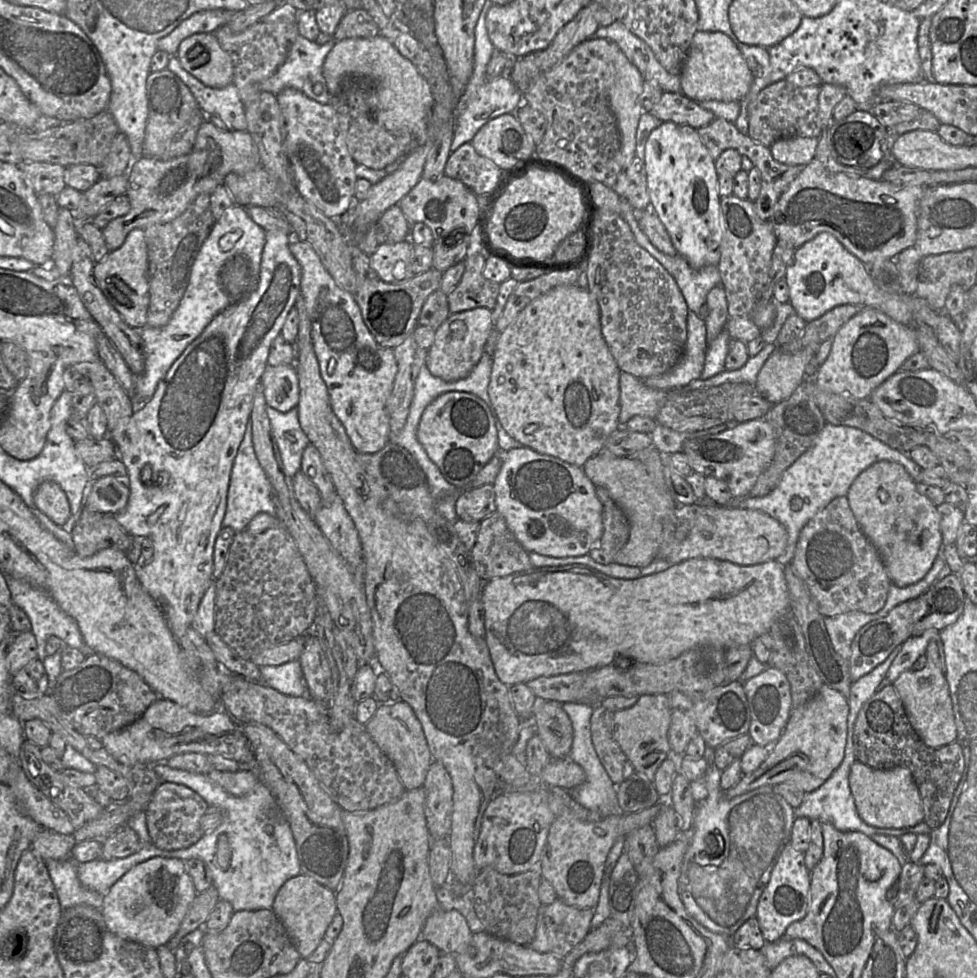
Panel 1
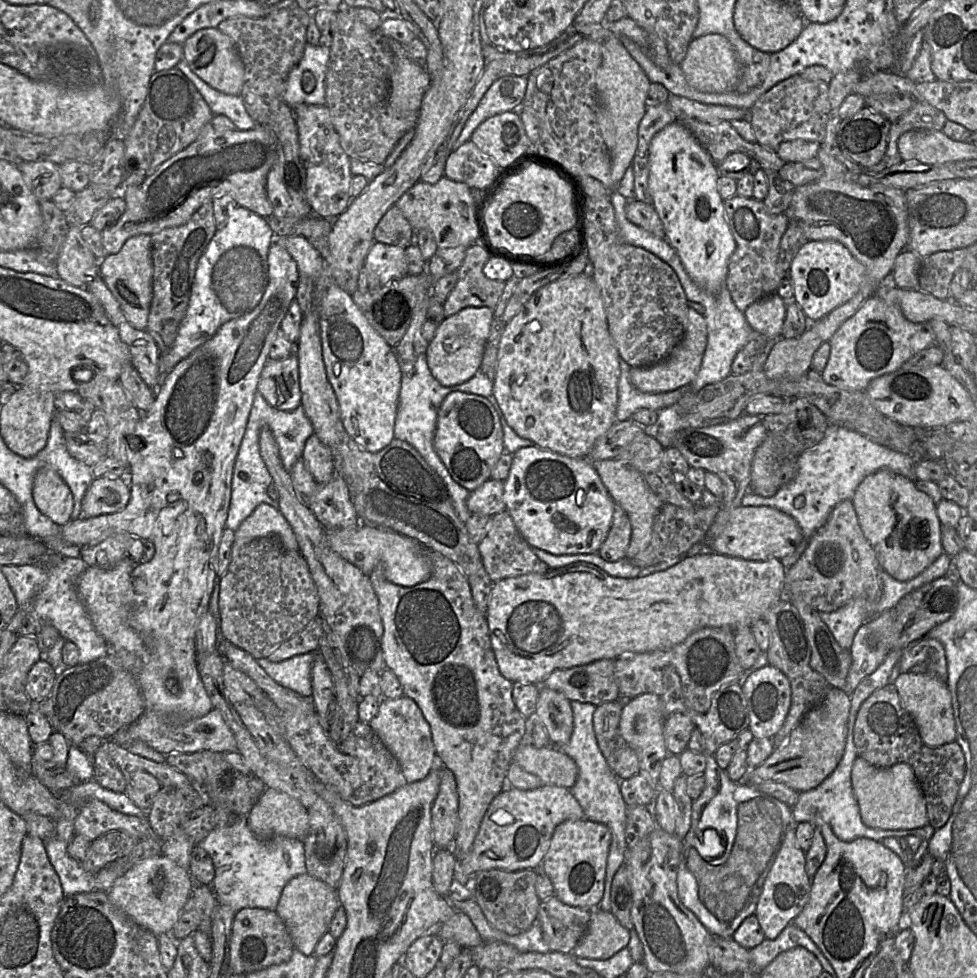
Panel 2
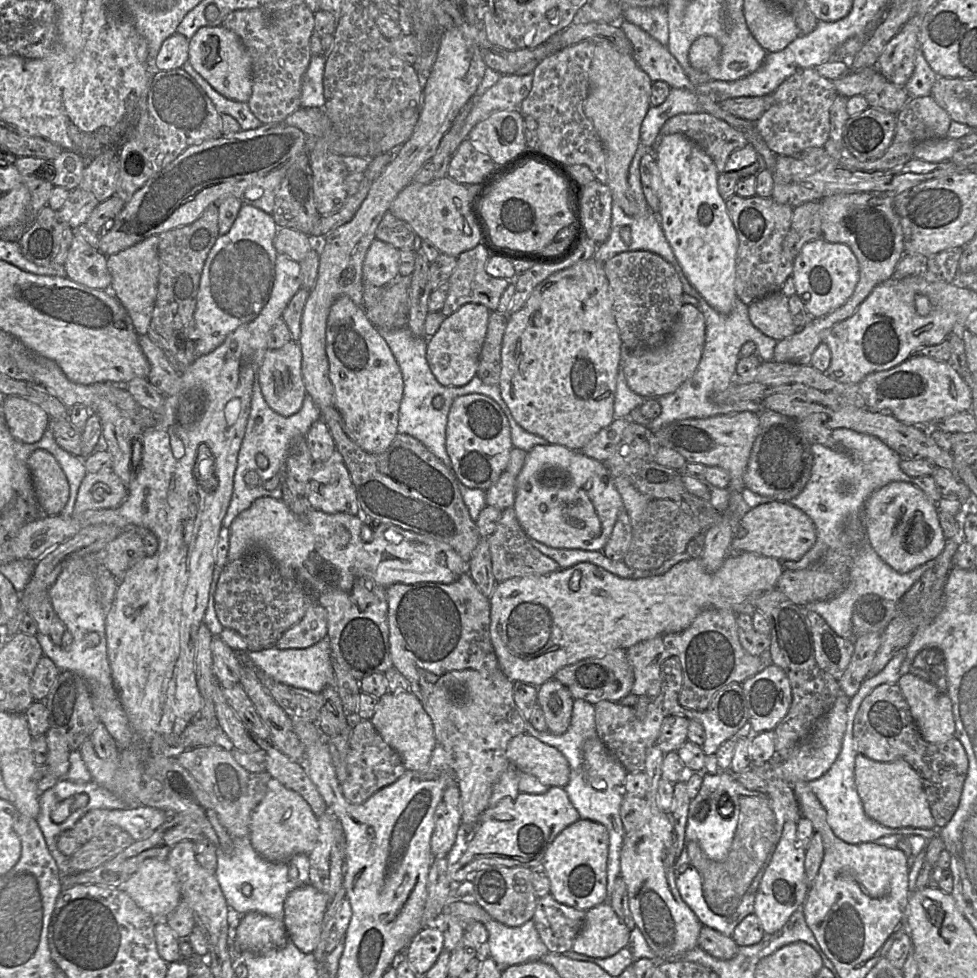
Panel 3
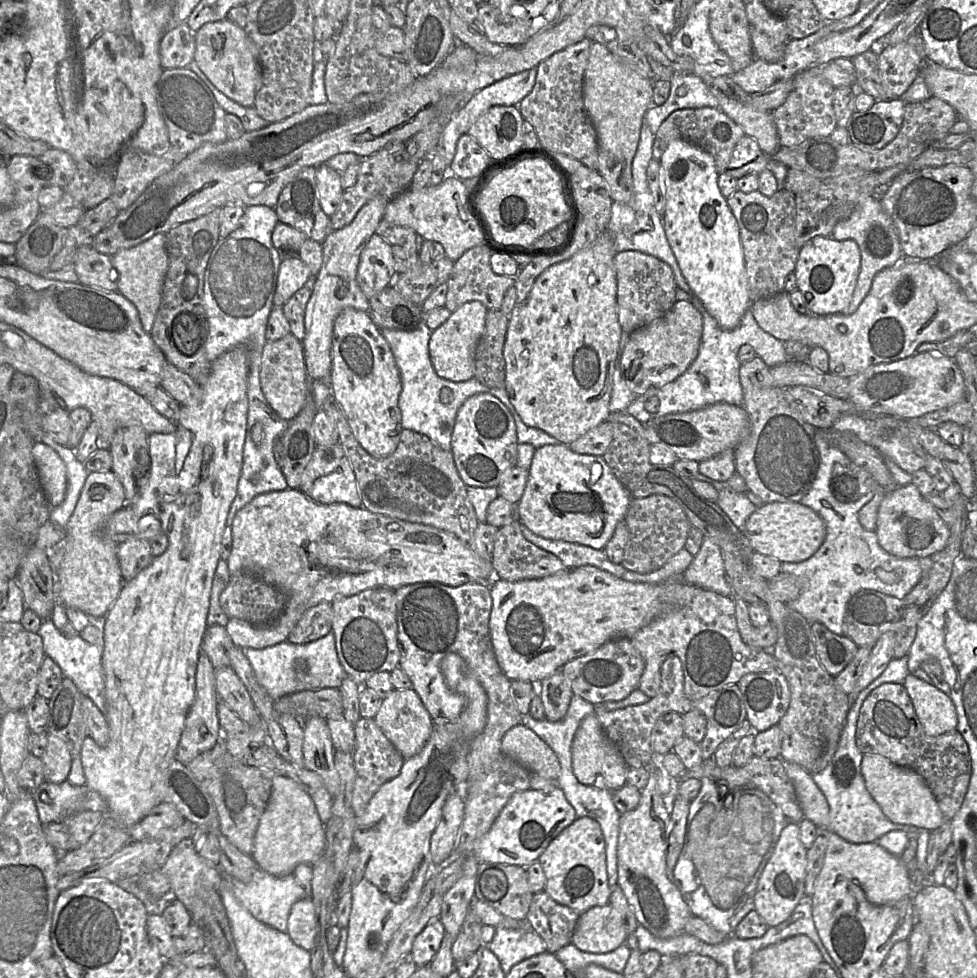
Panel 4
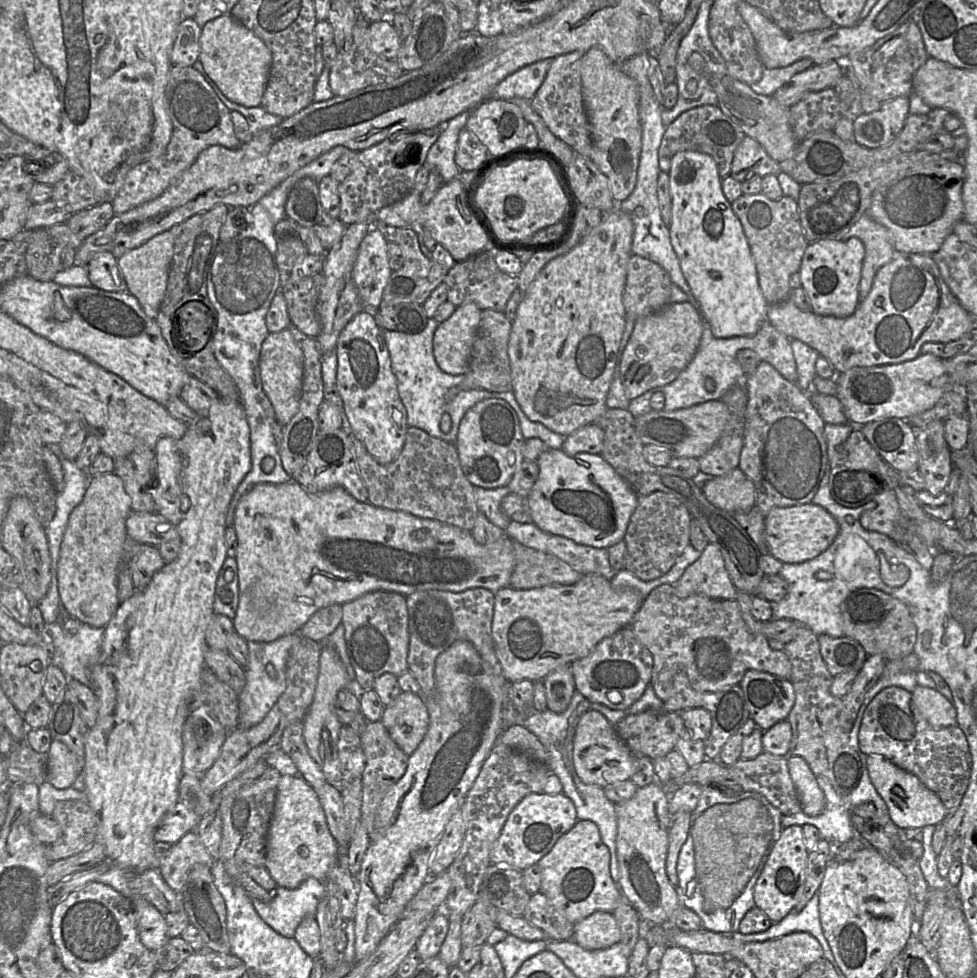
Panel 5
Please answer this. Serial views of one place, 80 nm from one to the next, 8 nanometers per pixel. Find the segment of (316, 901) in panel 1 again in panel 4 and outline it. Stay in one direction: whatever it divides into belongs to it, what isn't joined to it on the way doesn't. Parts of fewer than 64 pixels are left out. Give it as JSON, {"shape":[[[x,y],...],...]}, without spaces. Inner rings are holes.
{"shape":[[[312,898],[295,902],[289,912],[287,933],[304,950],[311,951],[316,944],[317,916]]]}

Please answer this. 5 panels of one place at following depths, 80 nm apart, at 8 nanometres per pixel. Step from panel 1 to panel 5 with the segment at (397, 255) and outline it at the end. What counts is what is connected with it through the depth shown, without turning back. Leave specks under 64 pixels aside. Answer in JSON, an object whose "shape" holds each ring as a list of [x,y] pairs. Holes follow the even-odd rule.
{"shape":[[[375,227],[362,239],[352,269],[352,279],[365,307],[365,312],[377,311],[392,270],[387,241]]]}

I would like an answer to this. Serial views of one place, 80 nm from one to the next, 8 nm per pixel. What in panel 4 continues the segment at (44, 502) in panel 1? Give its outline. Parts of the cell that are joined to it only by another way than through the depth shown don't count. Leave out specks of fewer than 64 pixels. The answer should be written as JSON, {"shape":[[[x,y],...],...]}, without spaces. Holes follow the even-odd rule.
{"shape":[[[42,442],[34,444],[32,455],[50,507],[59,506],[65,499],[68,486],[66,468],[62,459]]]}

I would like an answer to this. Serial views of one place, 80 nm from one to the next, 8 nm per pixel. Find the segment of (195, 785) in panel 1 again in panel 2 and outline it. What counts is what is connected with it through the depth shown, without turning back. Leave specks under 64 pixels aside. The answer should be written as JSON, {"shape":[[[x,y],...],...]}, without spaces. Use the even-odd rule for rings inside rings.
{"shape":[[[215,807],[215,809],[216,825],[198,845],[212,858],[215,877],[211,886],[219,902],[229,905],[236,912],[243,908],[263,908],[276,911],[285,885],[292,878],[306,873],[305,853],[302,841],[288,837],[261,840],[250,830],[248,816],[232,813],[229,809],[222,807]]]}

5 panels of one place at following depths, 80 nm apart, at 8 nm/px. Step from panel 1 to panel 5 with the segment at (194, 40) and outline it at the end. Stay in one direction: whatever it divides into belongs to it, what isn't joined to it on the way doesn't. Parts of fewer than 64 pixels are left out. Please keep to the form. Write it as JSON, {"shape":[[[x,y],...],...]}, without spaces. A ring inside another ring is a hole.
{"shape":[[[230,14],[214,18],[201,27],[198,60],[228,99],[245,107],[260,106],[268,81],[272,53],[260,38]]]}

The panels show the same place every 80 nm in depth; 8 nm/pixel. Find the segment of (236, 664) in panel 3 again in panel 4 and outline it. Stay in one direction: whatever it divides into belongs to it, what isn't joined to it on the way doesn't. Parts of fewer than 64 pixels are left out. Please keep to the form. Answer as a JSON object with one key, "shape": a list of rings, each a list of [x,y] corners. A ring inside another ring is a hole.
{"shape":[[[221,625],[207,627],[202,650],[208,655],[214,668],[231,666],[230,654],[234,646],[226,627]]]}

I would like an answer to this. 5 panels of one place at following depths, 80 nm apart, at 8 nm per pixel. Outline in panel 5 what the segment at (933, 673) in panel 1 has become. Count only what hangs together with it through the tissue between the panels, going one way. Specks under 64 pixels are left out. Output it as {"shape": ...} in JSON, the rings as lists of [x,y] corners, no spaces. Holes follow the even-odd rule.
{"shape":[[[917,685],[911,694],[919,712],[934,728],[957,724],[954,704],[936,689]]]}

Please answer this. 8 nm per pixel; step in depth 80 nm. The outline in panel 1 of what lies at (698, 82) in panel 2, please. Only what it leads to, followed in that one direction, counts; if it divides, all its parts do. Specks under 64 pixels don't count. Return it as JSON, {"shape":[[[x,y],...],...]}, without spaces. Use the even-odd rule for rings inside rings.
{"shape":[[[722,32],[695,33],[680,76],[681,93],[696,102],[740,102],[749,92],[753,81],[752,72],[737,45]]]}

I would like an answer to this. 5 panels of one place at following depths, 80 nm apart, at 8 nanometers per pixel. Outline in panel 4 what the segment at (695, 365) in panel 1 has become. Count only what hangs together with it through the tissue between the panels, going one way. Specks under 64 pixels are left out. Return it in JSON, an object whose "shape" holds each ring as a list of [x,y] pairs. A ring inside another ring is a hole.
{"shape":[[[677,300],[661,318],[630,333],[619,364],[629,390],[636,396],[651,388],[675,381],[693,363],[699,353],[703,316],[691,301]]]}

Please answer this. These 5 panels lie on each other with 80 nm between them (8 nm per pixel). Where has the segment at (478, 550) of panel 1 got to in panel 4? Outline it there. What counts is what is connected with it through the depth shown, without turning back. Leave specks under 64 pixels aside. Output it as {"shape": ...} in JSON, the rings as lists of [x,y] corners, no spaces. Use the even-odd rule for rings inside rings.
{"shape":[[[515,519],[510,524],[499,528],[494,544],[493,567],[495,575],[508,582],[541,579],[564,572],[568,569],[554,554],[547,552],[528,541],[521,530],[522,523]]]}

